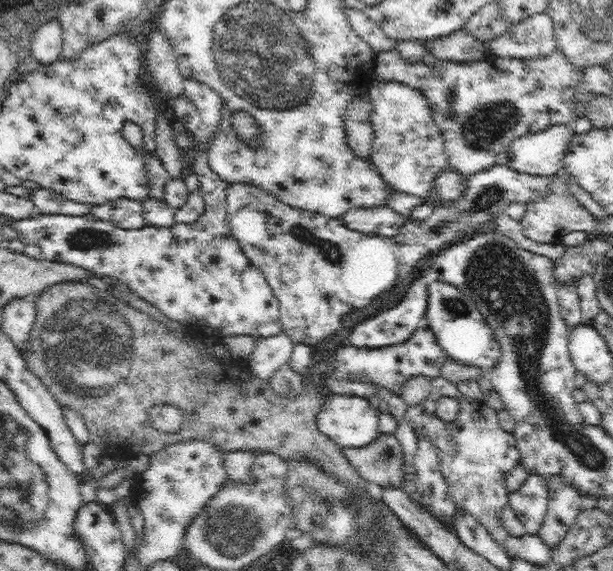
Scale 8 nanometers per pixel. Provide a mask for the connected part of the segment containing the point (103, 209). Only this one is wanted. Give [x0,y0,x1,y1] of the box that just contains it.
[91,197,145,229]

